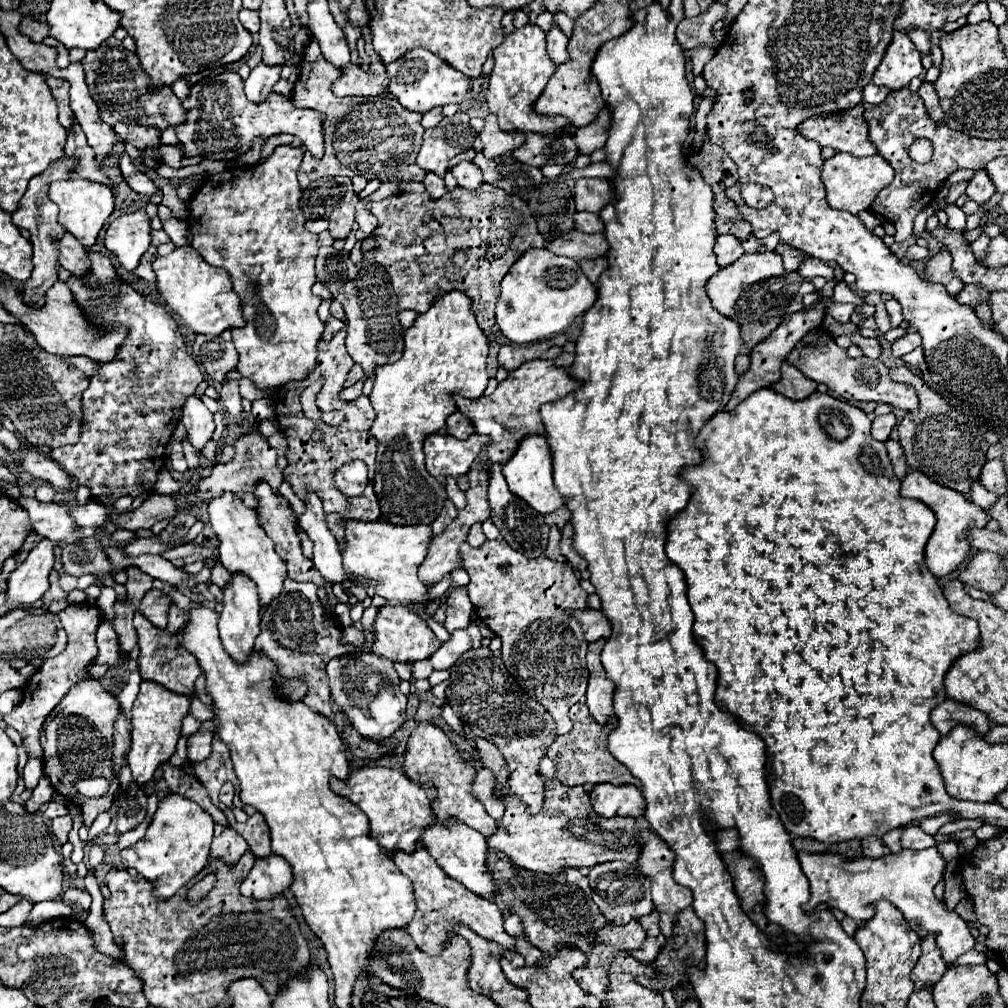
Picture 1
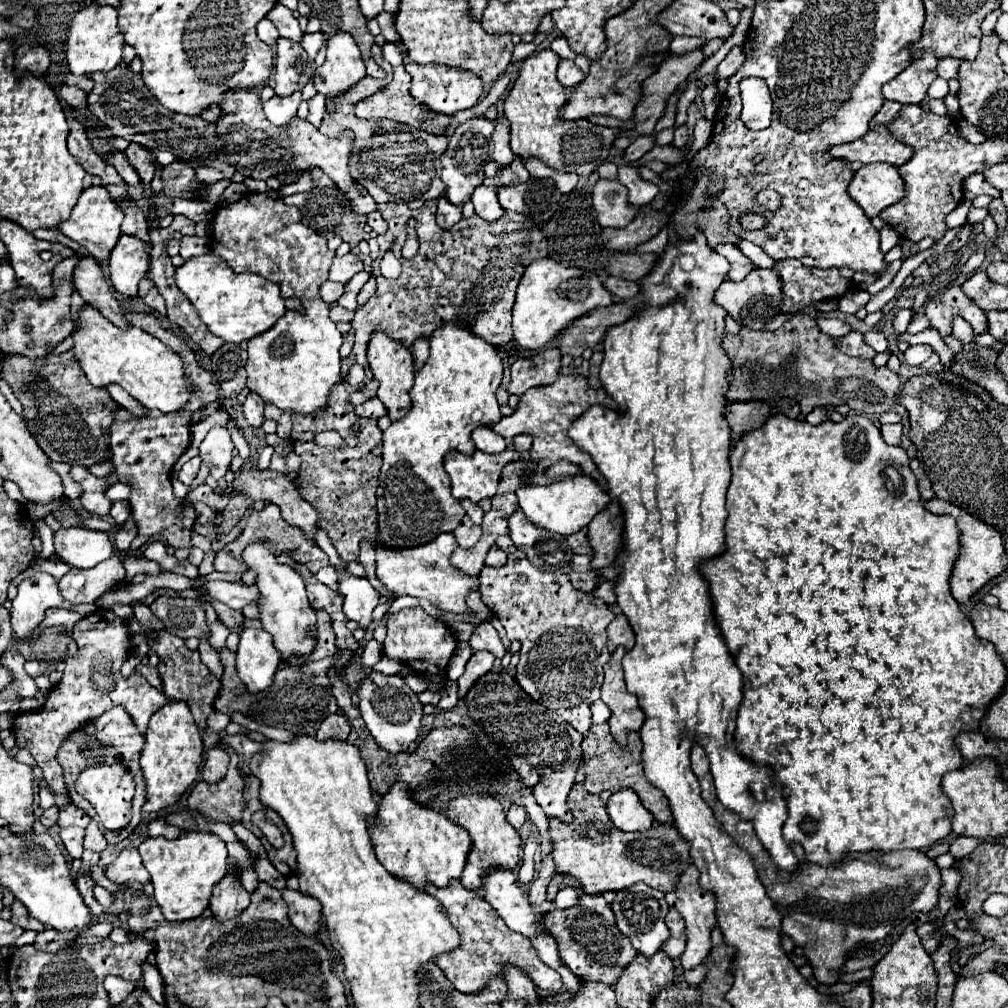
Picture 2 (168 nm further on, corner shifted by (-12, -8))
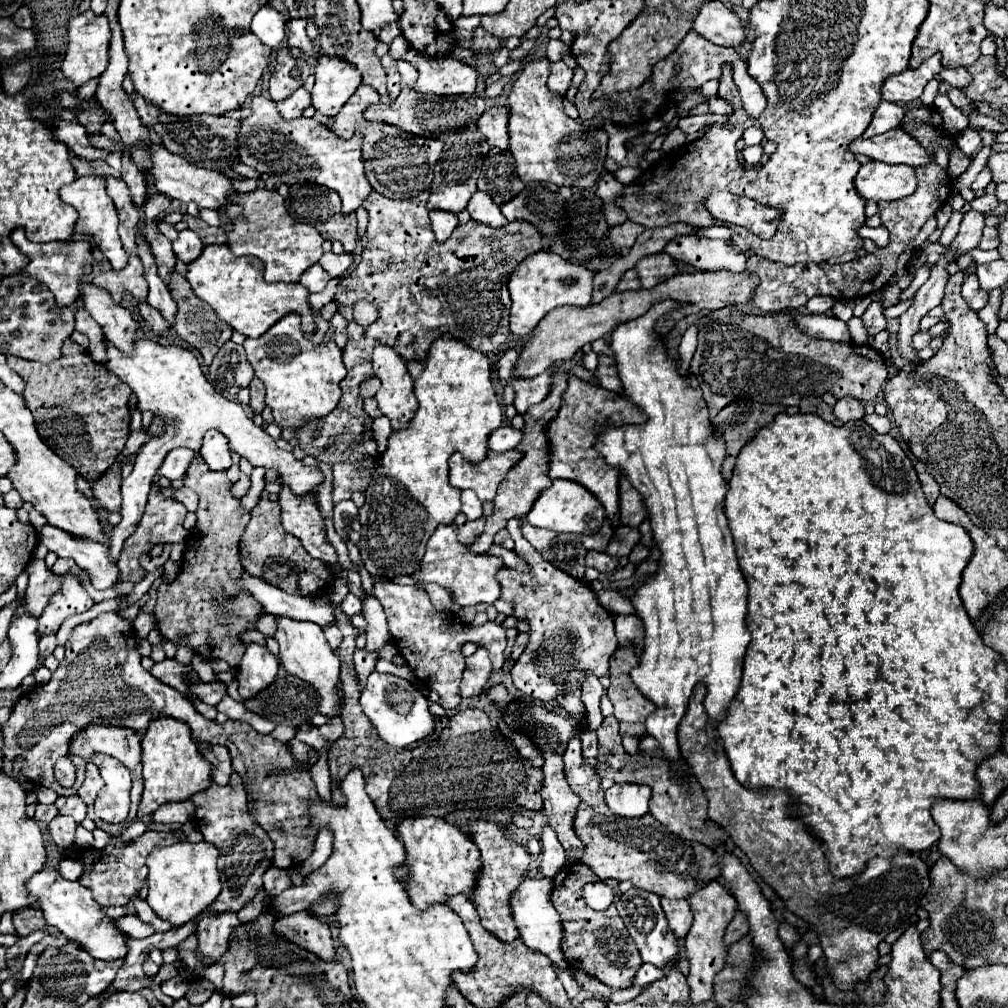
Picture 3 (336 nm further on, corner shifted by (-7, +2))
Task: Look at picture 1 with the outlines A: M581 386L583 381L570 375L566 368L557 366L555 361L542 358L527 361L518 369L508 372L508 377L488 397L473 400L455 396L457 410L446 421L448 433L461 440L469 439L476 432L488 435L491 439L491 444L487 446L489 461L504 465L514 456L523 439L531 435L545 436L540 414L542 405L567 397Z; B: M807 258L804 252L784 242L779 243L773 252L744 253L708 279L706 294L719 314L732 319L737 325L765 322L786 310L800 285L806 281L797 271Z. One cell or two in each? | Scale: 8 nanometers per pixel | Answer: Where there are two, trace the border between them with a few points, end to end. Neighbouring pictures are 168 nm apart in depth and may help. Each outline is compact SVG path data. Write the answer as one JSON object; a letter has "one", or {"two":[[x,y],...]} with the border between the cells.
{"A":{"two":[[457,410],[469,419],[477,431]]},"B":{"two":[[773,253],[780,257],[783,267],[788,272],[796,272]]}}

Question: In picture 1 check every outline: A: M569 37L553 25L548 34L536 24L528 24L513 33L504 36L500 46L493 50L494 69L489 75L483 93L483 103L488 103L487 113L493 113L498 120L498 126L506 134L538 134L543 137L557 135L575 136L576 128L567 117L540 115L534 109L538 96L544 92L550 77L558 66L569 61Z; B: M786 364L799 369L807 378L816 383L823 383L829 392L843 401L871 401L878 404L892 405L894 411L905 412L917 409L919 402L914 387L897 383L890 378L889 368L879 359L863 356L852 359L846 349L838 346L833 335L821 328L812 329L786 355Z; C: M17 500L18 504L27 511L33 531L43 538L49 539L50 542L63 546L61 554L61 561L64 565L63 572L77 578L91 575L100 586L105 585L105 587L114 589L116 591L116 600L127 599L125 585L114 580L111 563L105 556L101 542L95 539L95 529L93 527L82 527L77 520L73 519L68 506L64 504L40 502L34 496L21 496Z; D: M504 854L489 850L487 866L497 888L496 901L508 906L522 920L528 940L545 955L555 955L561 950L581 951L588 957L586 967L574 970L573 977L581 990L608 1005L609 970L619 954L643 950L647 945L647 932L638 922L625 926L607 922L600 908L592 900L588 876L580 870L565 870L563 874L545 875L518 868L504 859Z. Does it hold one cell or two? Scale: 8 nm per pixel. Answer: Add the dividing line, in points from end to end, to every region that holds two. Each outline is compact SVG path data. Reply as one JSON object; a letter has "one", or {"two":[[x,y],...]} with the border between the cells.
{"A":{"two":[[547,34],[545,36],[546,52],[556,67]]},"B":"one","C":{"two":[[93,536],[84,537],[79,541],[63,546]]},"D":{"two":[[607,922],[597,933],[594,946],[586,955]]}}

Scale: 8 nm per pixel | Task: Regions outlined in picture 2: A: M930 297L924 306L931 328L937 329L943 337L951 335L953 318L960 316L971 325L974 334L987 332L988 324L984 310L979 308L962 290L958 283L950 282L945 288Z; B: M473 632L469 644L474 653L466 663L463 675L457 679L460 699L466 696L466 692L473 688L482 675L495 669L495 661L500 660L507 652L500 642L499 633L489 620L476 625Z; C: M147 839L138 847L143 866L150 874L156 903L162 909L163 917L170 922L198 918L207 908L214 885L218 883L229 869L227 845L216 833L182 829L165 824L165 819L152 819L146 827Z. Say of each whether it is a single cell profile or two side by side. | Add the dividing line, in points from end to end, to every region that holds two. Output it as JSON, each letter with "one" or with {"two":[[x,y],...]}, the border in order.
{"A":"one","B":{"two":[[474,652],[481,649],[488,650],[497,659]]},"C":{"two":[[179,828],[175,837],[168,837],[166,835],[149,836]]}}

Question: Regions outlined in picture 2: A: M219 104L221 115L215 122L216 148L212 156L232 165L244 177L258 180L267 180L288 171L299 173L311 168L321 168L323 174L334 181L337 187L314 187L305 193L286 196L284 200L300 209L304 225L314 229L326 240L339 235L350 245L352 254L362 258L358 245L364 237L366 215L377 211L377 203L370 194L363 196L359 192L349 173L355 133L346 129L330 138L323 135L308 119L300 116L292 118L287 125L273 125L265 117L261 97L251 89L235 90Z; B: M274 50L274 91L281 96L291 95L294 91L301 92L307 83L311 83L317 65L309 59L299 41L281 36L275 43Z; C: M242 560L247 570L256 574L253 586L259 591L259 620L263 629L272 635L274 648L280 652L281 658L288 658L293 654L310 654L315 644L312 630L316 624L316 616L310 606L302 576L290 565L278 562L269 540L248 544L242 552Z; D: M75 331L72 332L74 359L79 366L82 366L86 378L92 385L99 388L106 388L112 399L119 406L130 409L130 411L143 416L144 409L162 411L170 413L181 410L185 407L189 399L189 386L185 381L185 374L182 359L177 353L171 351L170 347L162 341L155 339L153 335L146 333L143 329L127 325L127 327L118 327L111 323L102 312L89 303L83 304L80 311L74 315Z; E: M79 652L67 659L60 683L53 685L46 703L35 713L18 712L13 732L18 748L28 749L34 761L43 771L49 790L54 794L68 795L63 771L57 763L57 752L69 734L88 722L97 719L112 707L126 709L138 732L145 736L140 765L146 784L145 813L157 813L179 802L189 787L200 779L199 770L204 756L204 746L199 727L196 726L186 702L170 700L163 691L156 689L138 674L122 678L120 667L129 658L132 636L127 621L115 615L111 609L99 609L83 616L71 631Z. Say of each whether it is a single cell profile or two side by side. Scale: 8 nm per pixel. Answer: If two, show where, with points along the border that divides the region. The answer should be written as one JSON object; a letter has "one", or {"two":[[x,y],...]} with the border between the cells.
{"A":{"two":[[336,188],[346,196],[350,202],[351,209],[355,213],[365,216]]},"B":"one","C":"one","D":{"two":[[106,387],[110,382],[117,382],[142,405],[143,409]]},"E":{"two":[[171,700],[160,706],[149,717],[145,735]]}}

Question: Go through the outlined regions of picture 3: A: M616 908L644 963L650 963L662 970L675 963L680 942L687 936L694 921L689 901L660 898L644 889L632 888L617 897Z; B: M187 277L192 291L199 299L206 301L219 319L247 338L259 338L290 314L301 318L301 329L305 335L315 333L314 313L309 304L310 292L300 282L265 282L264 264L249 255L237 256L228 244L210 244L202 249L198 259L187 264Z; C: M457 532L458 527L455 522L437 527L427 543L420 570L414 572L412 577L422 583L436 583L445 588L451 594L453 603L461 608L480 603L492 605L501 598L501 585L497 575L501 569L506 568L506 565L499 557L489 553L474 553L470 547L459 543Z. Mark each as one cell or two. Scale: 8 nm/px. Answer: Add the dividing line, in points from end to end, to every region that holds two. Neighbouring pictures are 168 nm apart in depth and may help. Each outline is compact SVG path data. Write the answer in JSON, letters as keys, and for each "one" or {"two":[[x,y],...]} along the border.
{"A":{"two":[[660,898],[660,905],[667,924],[681,940]]},"B":"one","C":"one"}

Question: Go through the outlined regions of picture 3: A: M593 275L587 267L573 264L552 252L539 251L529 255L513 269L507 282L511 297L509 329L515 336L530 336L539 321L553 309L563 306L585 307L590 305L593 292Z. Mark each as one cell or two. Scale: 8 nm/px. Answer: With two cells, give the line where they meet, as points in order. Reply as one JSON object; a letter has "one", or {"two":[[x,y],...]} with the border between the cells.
{"A":"one"}

